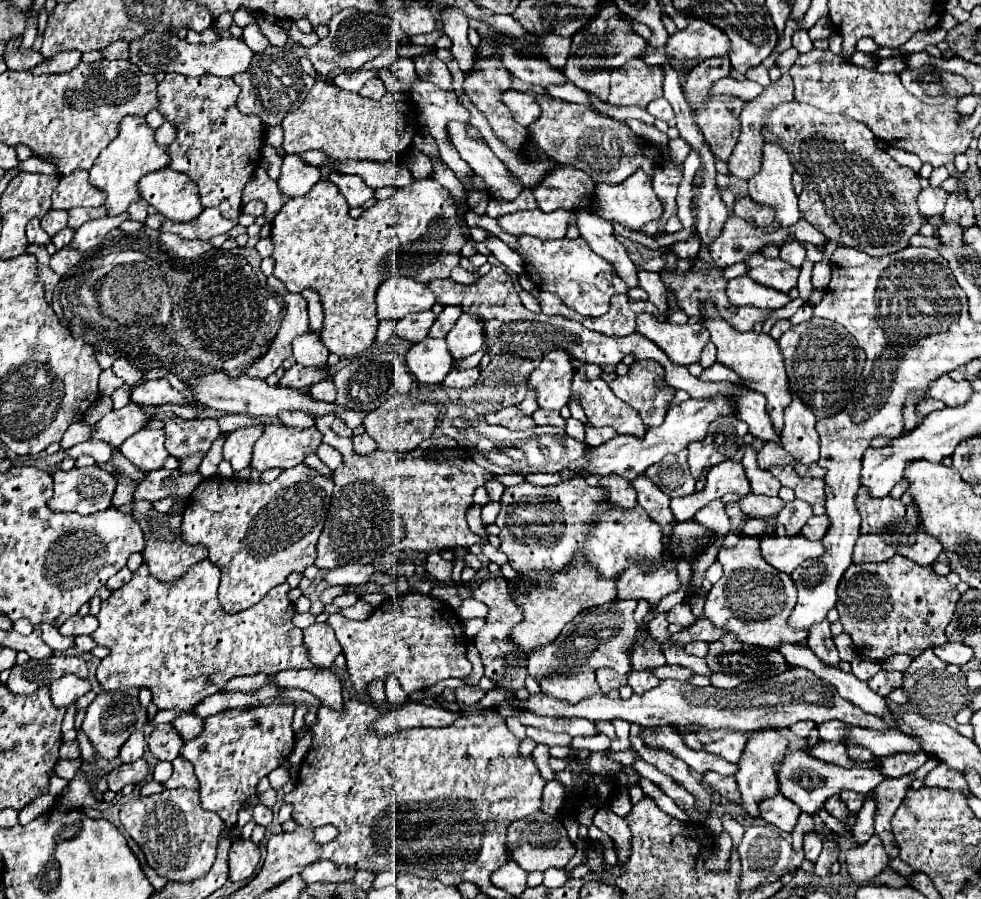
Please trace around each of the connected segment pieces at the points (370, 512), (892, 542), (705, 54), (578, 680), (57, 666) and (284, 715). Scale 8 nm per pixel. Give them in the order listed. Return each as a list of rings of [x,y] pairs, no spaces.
[[[318,415],[314,417],[316,427],[324,435],[324,443],[338,449],[344,457],[342,465],[334,471],[334,495],[330,503],[330,511],[326,515],[324,531],[318,541],[318,557],[314,561],[320,569],[334,569],[348,563],[372,563],[378,557],[384,557],[388,553],[422,553],[430,555],[434,551],[444,549],[470,549],[474,543],[482,545],[482,553],[494,561],[496,565],[508,563],[506,555],[492,547],[490,541],[482,539],[480,535],[472,533],[466,523],[466,509],[472,503],[472,493],[476,487],[484,485],[490,479],[490,473],[476,463],[462,451],[462,449],[448,449],[448,437],[438,435],[430,437],[416,451],[410,453],[388,453],[388,451],[376,451],[372,455],[356,455],[352,449],[350,437],[340,437],[330,429],[334,415]]]
[[[860,487],[856,493],[856,507],[862,515],[862,533],[876,533],[884,539],[884,543],[888,543],[890,547],[894,547],[896,553],[910,557],[912,561],[920,563],[920,565],[930,565],[938,559],[938,555],[942,553],[942,543],[936,537],[930,537],[924,529],[922,529],[922,519],[918,515],[918,507],[916,503],[902,503],[900,499],[892,499],[882,497],[876,499],[872,497],[866,487]]]
[[[690,19],[684,31],[676,31],[668,37],[664,47],[646,47],[642,53],[644,63],[668,65],[668,63],[688,63],[704,61],[710,57],[724,57],[728,53],[728,37],[710,23],[702,19]]]
[[[582,671],[576,675],[572,675],[572,673],[546,675],[546,677],[542,677],[540,687],[546,695],[564,699],[566,703],[578,703],[580,699],[586,699],[588,695],[600,693],[594,671]]]
[[[50,657],[44,661],[26,661],[24,665],[14,665],[8,677],[6,687],[14,693],[32,693],[40,687],[50,685],[52,681],[60,679],[62,673],[72,673],[80,679],[88,677],[86,661],[80,657]]]
[[[260,705],[256,709],[228,709],[204,719],[202,733],[186,741],[180,755],[188,759],[200,781],[200,801],[204,809],[218,813],[224,821],[224,833],[238,821],[242,803],[256,795],[256,785],[270,771],[280,767],[294,749],[296,735],[292,731],[294,705]]]

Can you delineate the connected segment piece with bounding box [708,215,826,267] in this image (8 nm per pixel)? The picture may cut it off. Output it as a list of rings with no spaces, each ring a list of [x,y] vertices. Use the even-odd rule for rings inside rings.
[[[732,215],[728,217],[728,223],[724,225],[724,231],[720,233],[720,237],[716,237],[716,241],[712,241],[708,245],[708,251],[710,251],[710,257],[714,259],[716,265],[720,267],[728,267],[728,265],[734,265],[738,261],[744,261],[748,259],[750,255],[754,253],[760,253],[764,247],[768,245],[776,245],[776,247],[782,247],[788,239],[796,239],[796,241],[806,241],[806,243],[812,243],[812,245],[826,245],[826,237],[824,233],[820,233],[814,225],[810,225],[806,219],[800,219],[796,225],[792,227],[782,227],[778,221],[772,221],[768,227],[752,227],[748,225],[742,217],[738,215]]]

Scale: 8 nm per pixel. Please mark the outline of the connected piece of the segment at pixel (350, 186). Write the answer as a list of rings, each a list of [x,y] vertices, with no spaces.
[[[332,173],[328,177],[328,181],[338,187],[338,191],[344,195],[344,199],[348,201],[350,207],[360,207],[360,205],[364,205],[366,201],[372,199],[374,191],[370,187],[364,187],[364,181],[356,179],[356,175]]]

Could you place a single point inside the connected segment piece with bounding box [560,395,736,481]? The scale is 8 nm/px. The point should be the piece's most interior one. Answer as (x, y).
(689, 421)

